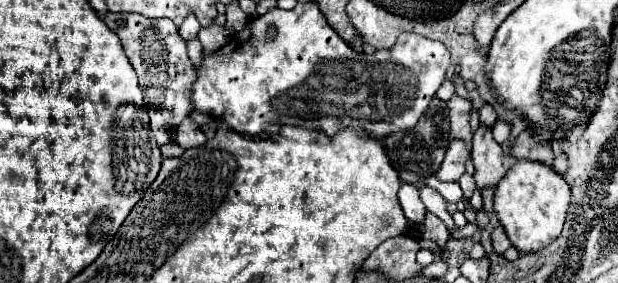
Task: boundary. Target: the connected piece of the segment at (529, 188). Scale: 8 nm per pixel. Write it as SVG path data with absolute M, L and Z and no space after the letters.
M517 160L495 188L495 214L511 244L521 252L537 252L551 244L563 228L571 190L565 178L551 166L535 160Z

